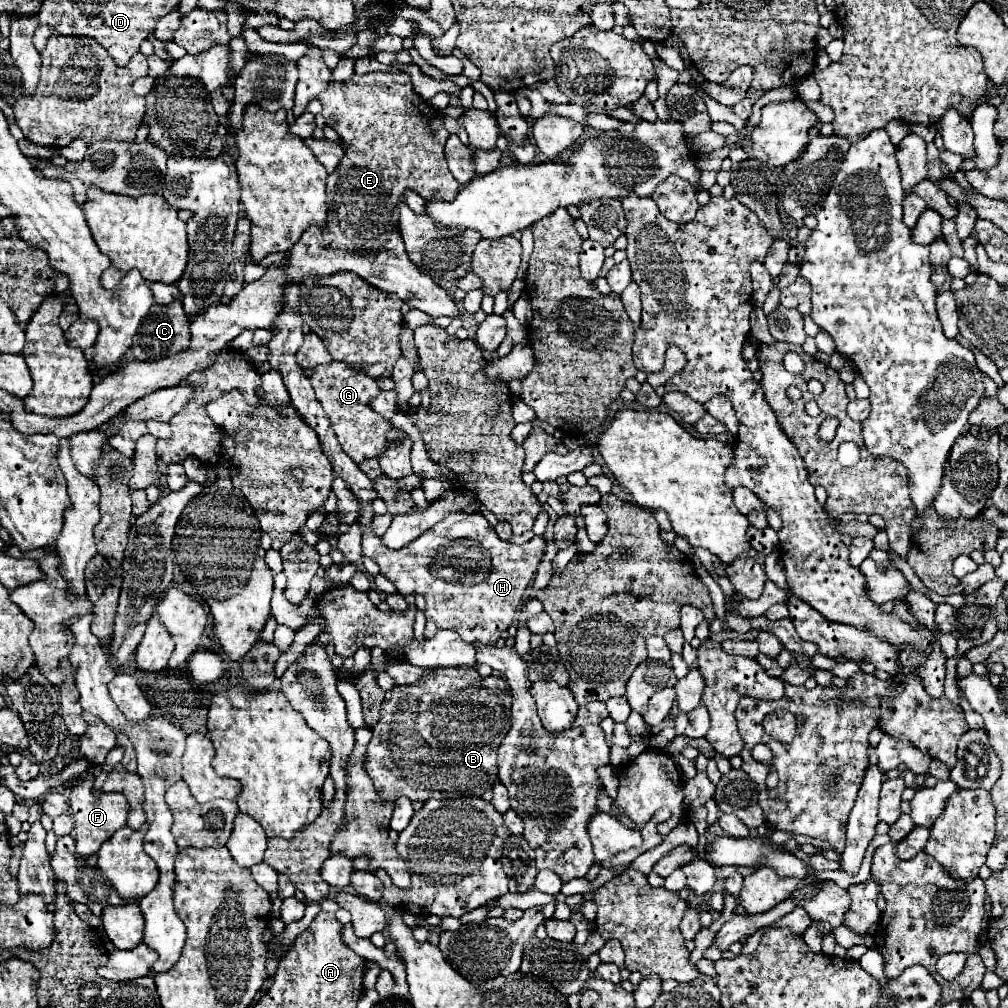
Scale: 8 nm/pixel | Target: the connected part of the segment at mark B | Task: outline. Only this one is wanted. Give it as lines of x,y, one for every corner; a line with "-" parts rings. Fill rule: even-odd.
440,667
436,669
436,675
424,677
412,685
396,685
386,693
386,699
380,709
380,721
376,727
372,727
372,741
368,745
366,753
366,771
376,787
376,793
384,803
394,803
398,797
408,797
410,801
428,801
428,799
456,799
456,797
482,797
486,789
490,789
498,781
498,761
496,751
504,739
504,735
510,729
510,707
512,707
512,689
508,687
506,679
502,677
480,677
480,673
472,667

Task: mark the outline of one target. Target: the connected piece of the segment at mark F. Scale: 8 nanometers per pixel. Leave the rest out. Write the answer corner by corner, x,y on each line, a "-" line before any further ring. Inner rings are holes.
88,775
86,779
80,779
74,785
72,795
68,799
72,817
74,817
76,851
80,855
92,855
92,853
96,853
104,841
108,841
120,827
126,825
128,813
130,813
130,807
128,807
128,801
124,799
124,795
120,795
120,793
104,793
104,795
96,797
94,789
92,789
92,783
94,783
92,775

